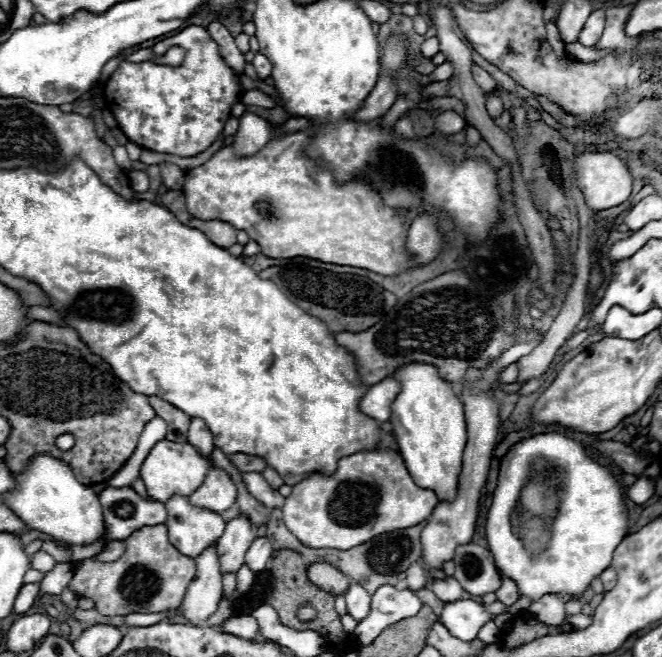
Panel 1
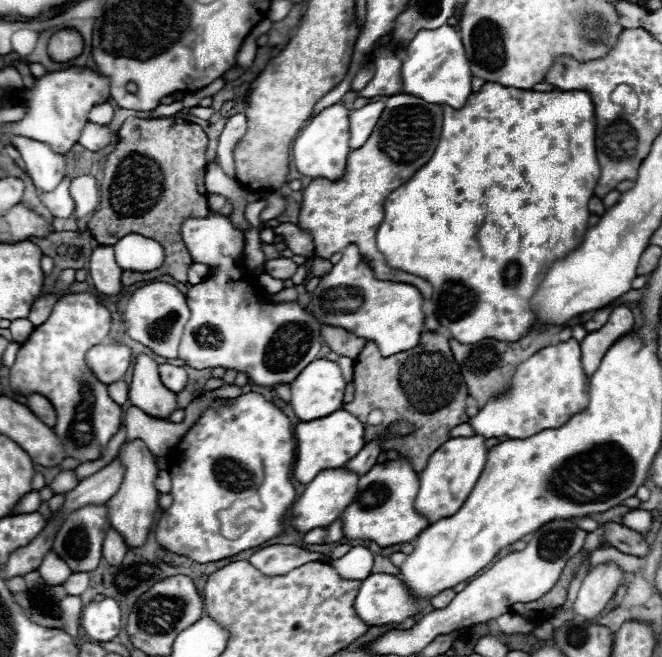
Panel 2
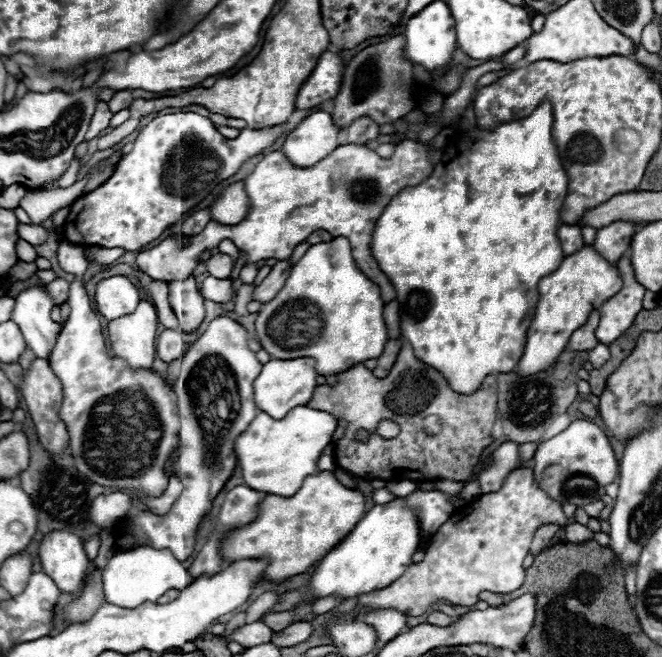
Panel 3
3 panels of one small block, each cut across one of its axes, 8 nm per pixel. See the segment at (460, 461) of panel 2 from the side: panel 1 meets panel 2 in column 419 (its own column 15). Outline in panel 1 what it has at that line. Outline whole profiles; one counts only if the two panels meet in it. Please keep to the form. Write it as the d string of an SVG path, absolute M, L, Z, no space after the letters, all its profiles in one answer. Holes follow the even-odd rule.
M46 454L34 456L26 472L16 474L16 480L18 488L4 494L4 502L28 524L28 528L50 534L54 542L64 546L108 542L98 494L90 486L82 486L66 462Z

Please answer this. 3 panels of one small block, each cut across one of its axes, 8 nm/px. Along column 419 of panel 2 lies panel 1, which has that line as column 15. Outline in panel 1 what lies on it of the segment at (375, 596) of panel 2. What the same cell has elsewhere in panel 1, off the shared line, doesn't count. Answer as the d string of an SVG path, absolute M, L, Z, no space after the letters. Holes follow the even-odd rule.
M24 584L16 596L16 602L14 602L14 612L16 614L24 614L28 612L28 608L34 604L34 600L38 598L40 594L40 584Z

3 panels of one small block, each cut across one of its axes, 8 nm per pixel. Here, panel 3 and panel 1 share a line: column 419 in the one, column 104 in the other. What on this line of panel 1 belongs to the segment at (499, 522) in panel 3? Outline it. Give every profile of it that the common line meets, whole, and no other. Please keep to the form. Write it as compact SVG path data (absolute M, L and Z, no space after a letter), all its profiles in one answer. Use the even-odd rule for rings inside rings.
M164 524L142 526L126 540L126 552L116 562L82 560L76 564L74 578L68 588L78 596L92 598L96 610L104 616L128 616L134 612L172 612L180 606L188 584L196 576L196 564L192 558L180 554L168 542L168 530Z

